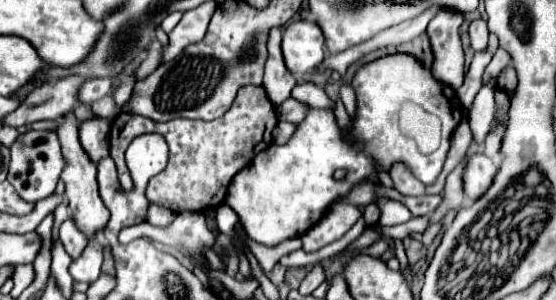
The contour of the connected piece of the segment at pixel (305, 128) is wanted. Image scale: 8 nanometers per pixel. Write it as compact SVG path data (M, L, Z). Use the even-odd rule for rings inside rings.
M393 53L361 65L353 75L351 87L357 95L357 111L347 133L339 129L333 109L311 109L289 143L271 145L257 153L255 159L233 177L225 201L237 213L247 235L257 243L273 247L287 239L301 237L355 185L363 181L379 185L379 167L389 171L395 163L403 163L421 183L433 183L441 173L449 151L449 131L463 119L457 93L449 85L437 81L431 69L423 67L415 55ZM409 99L425 111L435 113L443 123L443 141L431 155L419 153L417 145L399 131L399 109L401 103ZM337 169L347 169L343 181L333 181Z

